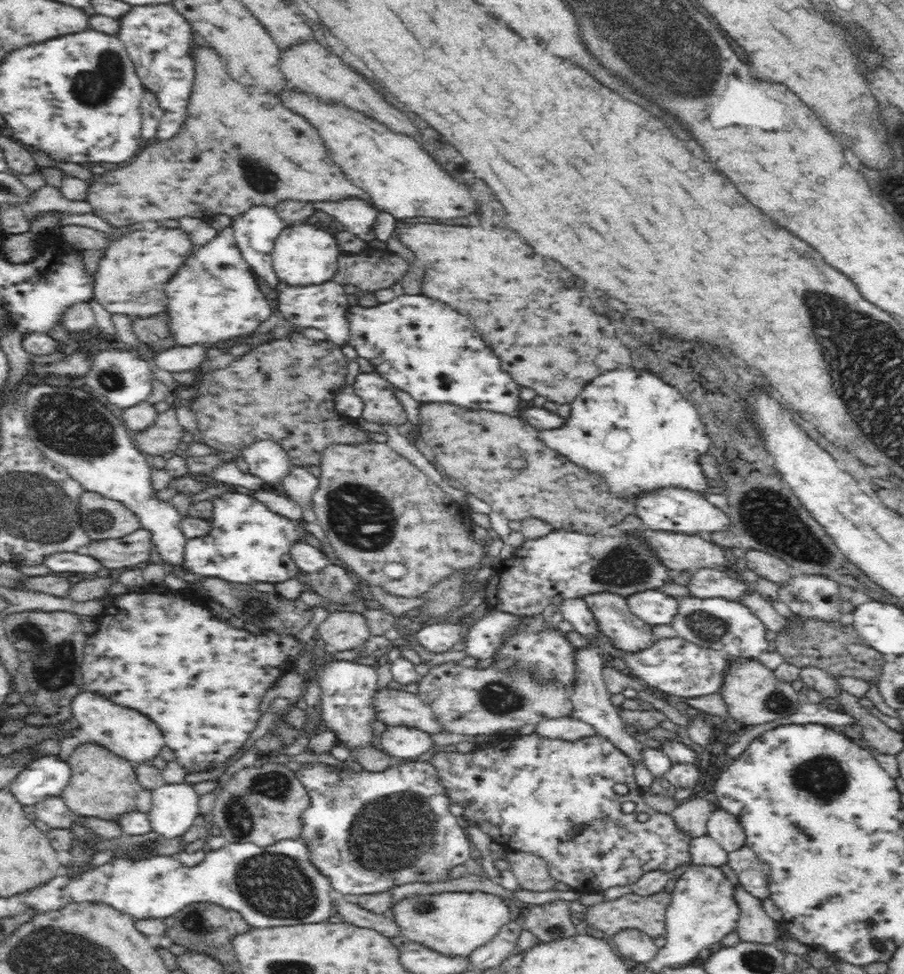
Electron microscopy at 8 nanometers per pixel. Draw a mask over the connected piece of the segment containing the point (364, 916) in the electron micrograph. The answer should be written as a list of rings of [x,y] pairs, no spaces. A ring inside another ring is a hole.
[[[336,894],[334,896],[334,910],[336,914],[340,914],[344,918],[344,922],[350,922],[350,924],[356,924],[356,926],[362,926],[362,928],[372,928],[372,930],[378,930],[380,934],[388,936],[388,938],[394,938],[394,936],[404,936],[402,934],[402,928],[398,926],[396,920],[392,918],[386,918],[386,916],[380,916],[380,914],[374,914],[370,910],[364,910],[360,908],[358,904],[352,904],[352,902],[346,902],[342,894]]]

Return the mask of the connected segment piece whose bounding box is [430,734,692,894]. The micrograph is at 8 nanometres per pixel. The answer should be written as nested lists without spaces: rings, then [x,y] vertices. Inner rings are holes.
[[[522,734],[520,738],[512,738],[514,740],[504,738],[492,748],[476,746],[474,752],[438,750],[430,760],[448,790],[448,798],[456,804],[470,806],[462,818],[476,822],[476,826],[488,834],[492,842],[504,846],[506,852],[520,850],[542,856],[548,862],[550,876],[568,884],[580,894],[600,890],[602,886],[634,886],[644,874],[652,870],[664,870],[670,874],[682,864],[690,864],[688,846],[692,838],[676,828],[672,814],[660,814],[646,804],[644,792],[634,780],[634,766],[630,764],[630,758],[624,756],[608,738],[598,734],[576,742],[546,740],[536,734]],[[616,784],[626,784],[628,794],[616,794]],[[624,802],[634,802],[636,810],[632,814],[622,812]],[[640,812],[648,814],[646,822],[638,822],[636,816]],[[582,824],[584,830],[572,838],[570,830]]]

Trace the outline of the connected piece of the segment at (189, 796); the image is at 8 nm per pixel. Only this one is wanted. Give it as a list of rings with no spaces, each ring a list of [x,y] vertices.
[[[166,784],[152,792],[150,822],[154,832],[176,838],[184,836],[200,814],[200,796],[194,792],[192,784]]]

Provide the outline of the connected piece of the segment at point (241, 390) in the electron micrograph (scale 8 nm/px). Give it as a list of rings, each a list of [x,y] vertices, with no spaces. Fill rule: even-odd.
[[[298,332],[286,334],[286,336],[284,336],[284,344],[276,344],[276,348],[278,348],[278,346],[284,346],[284,356],[282,356],[282,358],[276,358],[276,354],[274,354],[274,356],[262,356],[260,360],[246,360],[248,356],[244,354],[244,356],[240,356],[240,358],[234,358],[234,362],[232,362],[232,364],[238,364],[238,366],[248,366],[248,368],[244,368],[244,372],[242,372],[242,370],[240,370],[240,372],[232,372],[232,370],[224,368],[224,370],[206,370],[206,372],[202,374],[202,396],[194,402],[192,412],[194,412],[196,418],[198,418],[200,438],[204,440],[206,446],[216,448],[218,454],[208,456],[208,458],[190,458],[190,456],[186,456],[186,464],[188,464],[190,474],[196,474],[196,476],[198,476],[198,474],[200,474],[200,476],[210,476],[212,470],[216,470],[222,462],[226,462],[226,460],[238,460],[238,458],[240,458],[238,452],[240,452],[244,446],[248,446],[248,444],[252,444],[252,442],[258,442],[258,440],[274,440],[274,442],[278,442],[278,444],[290,454],[292,464],[298,464],[298,466],[304,466],[304,468],[308,468],[308,466],[320,466],[322,454],[324,454],[326,448],[330,448],[332,444],[360,444],[362,440],[370,440],[368,432],[364,432],[360,426],[358,426],[358,428],[352,426],[352,424],[348,422],[348,418],[342,418],[342,414],[336,412],[334,396],[336,396],[336,392],[342,390],[342,386],[346,384],[346,370],[348,370],[348,364],[350,364],[350,358],[346,358],[346,356],[342,354],[340,346],[336,346],[334,342],[328,342],[328,340],[326,340],[326,342],[308,340],[308,338],[304,338],[302,334],[298,334]]]

